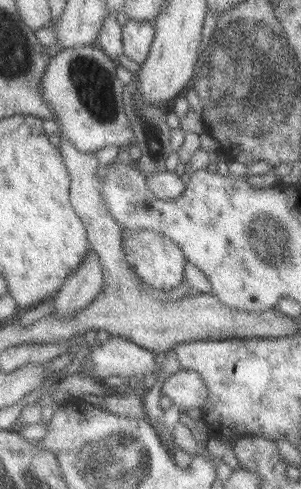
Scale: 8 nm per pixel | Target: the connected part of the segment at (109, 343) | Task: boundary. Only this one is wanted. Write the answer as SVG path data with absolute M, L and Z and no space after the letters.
M109 337L101 344L96 344L89 354L88 359L92 362L92 376L95 380L101 381L107 377L116 376L124 378L130 384L137 378L142 379L145 375L151 374L154 370L156 354L121 337Z

